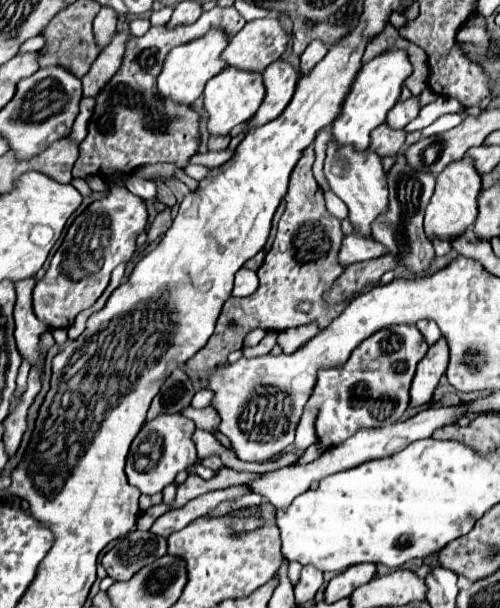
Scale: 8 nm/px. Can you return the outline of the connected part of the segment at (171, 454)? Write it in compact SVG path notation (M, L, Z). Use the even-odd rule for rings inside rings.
M179 413L175 415L159 415L159 419L153 419L151 423L145 423L145 427L139 431L139 435L135 437L133 445L131 445L131 451L129 451L129 457L127 457L127 465L125 465L125 473L127 473L127 479L129 479L129 485L137 487L141 493L145 495L155 495L155 493L161 493L169 483L175 481L175 475L183 469L187 469L189 465L193 465L197 461L197 453L195 453L195 445L191 441L191 435L195 431L195 423ZM149 435L157 435L161 437L161 443L163 443L163 451L161 451L161 459L157 461L157 465L147 471L147 473L139 473L135 471L133 467L133 461L135 461L135 453L137 453L137 447L141 441L145 441Z

